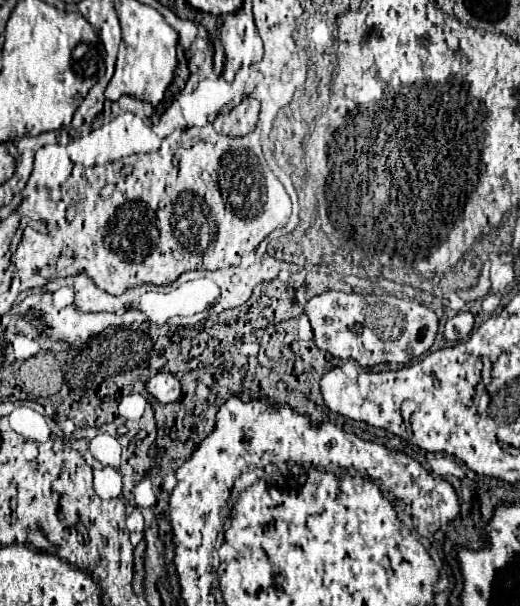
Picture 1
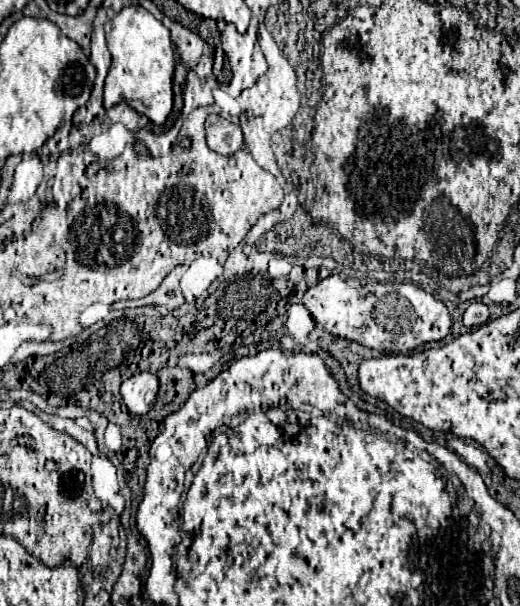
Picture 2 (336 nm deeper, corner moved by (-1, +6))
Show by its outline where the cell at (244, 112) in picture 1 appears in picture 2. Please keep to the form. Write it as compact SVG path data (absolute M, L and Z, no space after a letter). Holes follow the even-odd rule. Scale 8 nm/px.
M208 115L206 119L206 143L220 155L234 155L242 145L242 129L220 115Z

